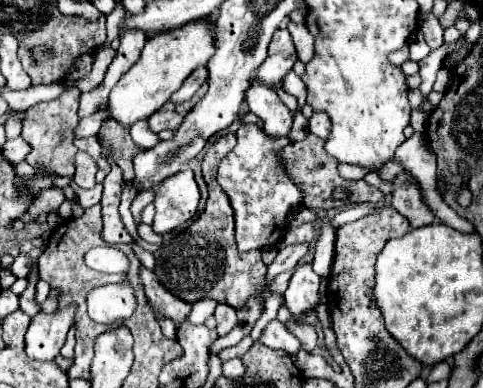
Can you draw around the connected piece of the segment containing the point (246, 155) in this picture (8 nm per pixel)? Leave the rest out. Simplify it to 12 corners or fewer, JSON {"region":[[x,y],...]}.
{"region":[[242,125],[218,165],[238,251],[274,247],[300,189],[276,159],[290,141]]}

